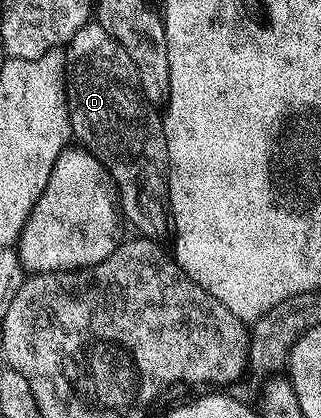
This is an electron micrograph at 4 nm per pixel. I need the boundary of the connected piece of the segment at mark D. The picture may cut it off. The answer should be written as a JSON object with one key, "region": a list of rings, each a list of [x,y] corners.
{"region":[[[87,21],[77,33],[73,35],[71,41],[65,47],[66,55],[66,91],[67,91],[67,111],[69,112],[69,120],[71,121],[71,133],[74,141],[78,143],[84,150],[88,150],[90,154],[107,170],[107,174],[114,182],[119,200],[119,208],[124,219],[127,218],[131,222],[135,222],[139,218],[139,206],[143,209],[143,214],[149,221],[155,222],[159,218],[159,213],[164,213],[165,199],[167,197],[167,141],[165,140],[165,132],[163,131],[163,119],[160,111],[152,103],[148,102],[147,97],[141,92],[139,81],[137,80],[137,68],[133,68],[133,60],[129,60],[129,52],[125,52],[125,48],[121,44],[117,44],[117,40],[113,40],[113,36],[109,36],[109,32],[105,32],[105,28],[99,26],[98,21]]]}

